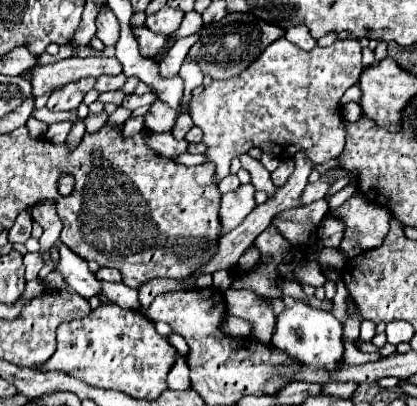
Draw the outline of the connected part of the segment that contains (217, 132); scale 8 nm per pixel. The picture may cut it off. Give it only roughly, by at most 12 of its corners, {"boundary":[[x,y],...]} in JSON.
{"boundary":[[276,39],[192,99],[216,183],[250,147],[344,149],[358,39]]}

